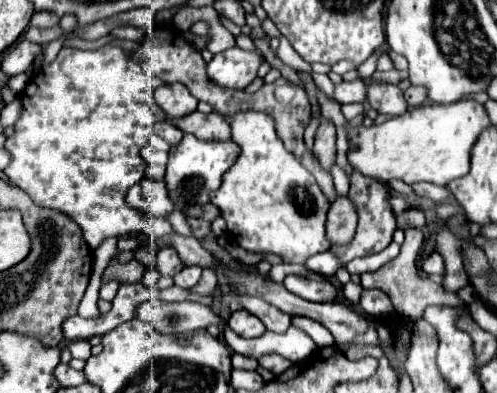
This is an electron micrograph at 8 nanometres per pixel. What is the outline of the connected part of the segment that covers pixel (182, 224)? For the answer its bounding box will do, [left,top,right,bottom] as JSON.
[170,210,192,236]

